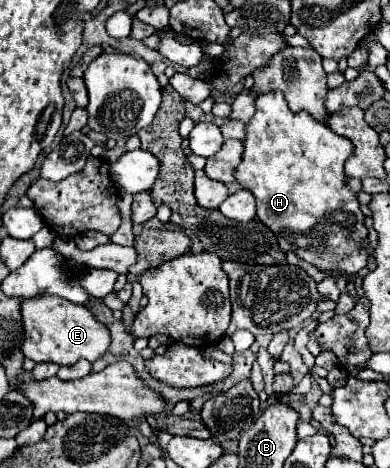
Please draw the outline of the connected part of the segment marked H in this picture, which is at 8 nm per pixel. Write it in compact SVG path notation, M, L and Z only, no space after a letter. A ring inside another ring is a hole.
M281 90L265 92L255 98L255 114L245 126L243 144L245 150L241 164L235 168L235 178L241 188L249 190L255 196L257 218L277 236L279 248L283 252L295 252L301 260L320 270L337 268L352 275L365 268L367 230L363 226L363 212L359 210L357 202L357 192L361 190L361 184L357 178L349 178L343 172L345 158L349 158L349 154L353 152L353 144L347 138L333 134L325 124L317 122L307 112L291 112ZM345 222L353 222L353 226L345 228ZM295 244L301 244L301 248L295 248Z

